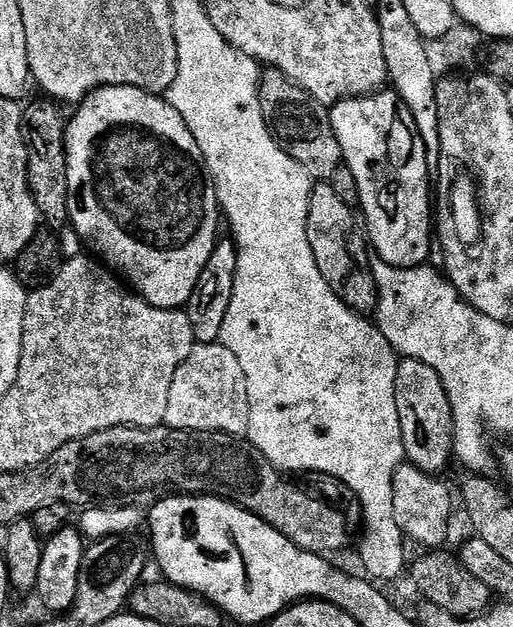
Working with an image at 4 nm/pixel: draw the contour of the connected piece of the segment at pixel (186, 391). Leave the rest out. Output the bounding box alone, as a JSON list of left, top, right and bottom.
[164,343,251,438]

